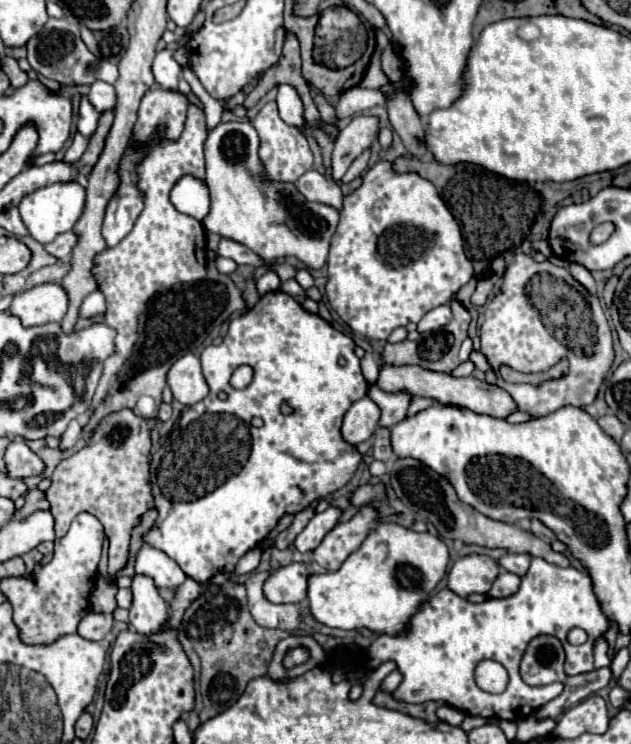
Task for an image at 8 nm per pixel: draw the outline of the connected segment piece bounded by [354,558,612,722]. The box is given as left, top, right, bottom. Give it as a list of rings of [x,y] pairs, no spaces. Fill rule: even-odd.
[[[534,558],[530,570],[522,576],[522,584],[520,590],[514,596],[508,598],[488,598],[482,604],[472,604],[466,598],[460,598],[458,594],[454,594],[448,588],[442,588],[440,592],[436,592],[434,596],[430,596],[422,608],[410,618],[410,622],[406,624],[402,634],[380,634],[368,648],[366,652],[358,658],[354,656],[356,662],[364,662],[364,666],[370,668],[378,668],[382,662],[386,660],[394,660],[398,664],[398,670],[402,672],[404,680],[400,684],[400,688],[394,692],[394,696],[398,700],[404,702],[426,702],[426,700],[456,700],[456,708],[460,712],[466,714],[474,714],[474,716],[484,716],[484,718],[502,718],[502,720],[520,720],[530,716],[534,710],[538,710],[540,706],[548,704],[550,700],[554,700],[556,696],[560,696],[560,692],[564,690],[562,682],[554,682],[548,686],[528,686],[522,678],[518,678],[518,664],[522,658],[522,652],[526,648],[526,644],[538,636],[538,634],[552,634],[556,638],[562,640],[568,660],[566,660],[566,674],[568,676],[576,676],[582,672],[590,672],[594,670],[594,642],[598,638],[602,638],[602,632],[606,632],[610,628],[610,618],[602,612],[600,602],[594,594],[592,588],[592,580],[586,572],[580,572],[576,568],[560,568],[556,564],[550,564],[542,558]],[[580,626],[588,632],[588,640],[580,646],[572,646],[568,642],[568,632],[570,628]],[[480,660],[496,660],[500,662],[508,674],[510,674],[510,682],[508,688],[502,694],[488,694],[484,690],[480,690],[474,684],[474,668]]]

